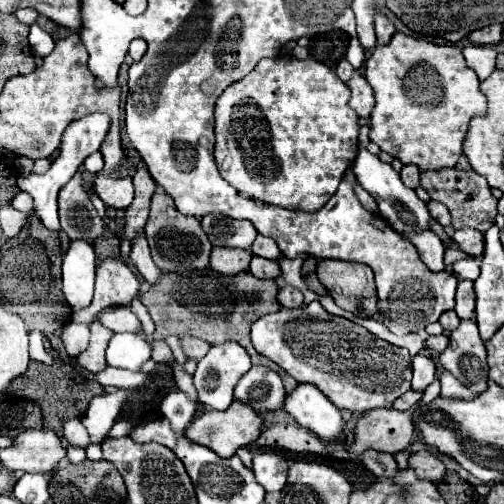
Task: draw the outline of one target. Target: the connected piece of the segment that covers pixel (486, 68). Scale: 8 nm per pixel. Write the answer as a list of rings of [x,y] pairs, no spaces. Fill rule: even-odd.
[[[469,45],[463,49],[467,65],[477,73],[479,81],[485,81],[495,71],[495,49],[483,45]]]

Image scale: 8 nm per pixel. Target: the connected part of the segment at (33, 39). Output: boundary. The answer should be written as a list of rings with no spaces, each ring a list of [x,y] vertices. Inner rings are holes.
[[[31,25],[31,33],[29,33],[29,43],[31,43],[31,47],[33,47],[33,53],[37,55],[37,57],[47,57],[51,51],[53,51],[53,47],[55,47],[55,41],[51,39],[51,35],[49,33],[45,33],[39,25]]]

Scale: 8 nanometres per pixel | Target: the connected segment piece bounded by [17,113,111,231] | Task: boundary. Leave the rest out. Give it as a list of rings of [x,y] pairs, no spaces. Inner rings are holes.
[[[93,113],[93,115],[87,115],[87,117],[81,117],[81,119],[73,121],[63,133],[59,155],[53,161],[53,165],[49,167],[49,171],[43,173],[43,175],[31,173],[31,175],[19,175],[17,177],[17,187],[33,197],[33,203],[35,203],[33,213],[41,219],[41,223],[47,229],[61,231],[59,217],[57,217],[57,193],[77,173],[81,163],[85,161],[85,169],[89,173],[99,173],[103,169],[103,155],[99,153],[99,147],[101,147],[103,139],[105,139],[105,135],[109,131],[109,125],[111,125],[111,117],[107,113]]]

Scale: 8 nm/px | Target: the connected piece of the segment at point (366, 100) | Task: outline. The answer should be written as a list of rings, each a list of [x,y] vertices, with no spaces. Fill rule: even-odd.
[[[355,71],[353,77],[347,81],[347,87],[351,89],[351,99],[349,99],[349,107],[353,107],[357,111],[359,117],[369,119],[371,109],[373,109],[373,89],[367,85],[363,73]]]

